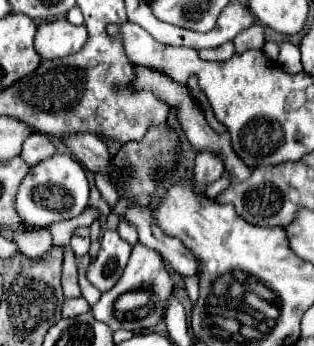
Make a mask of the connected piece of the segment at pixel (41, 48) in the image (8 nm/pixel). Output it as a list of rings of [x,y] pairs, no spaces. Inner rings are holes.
[[[66,18],[44,22],[36,32],[36,52],[44,60],[56,60],[62,56],[70,56],[78,52],[88,40],[86,26],[74,26]]]

